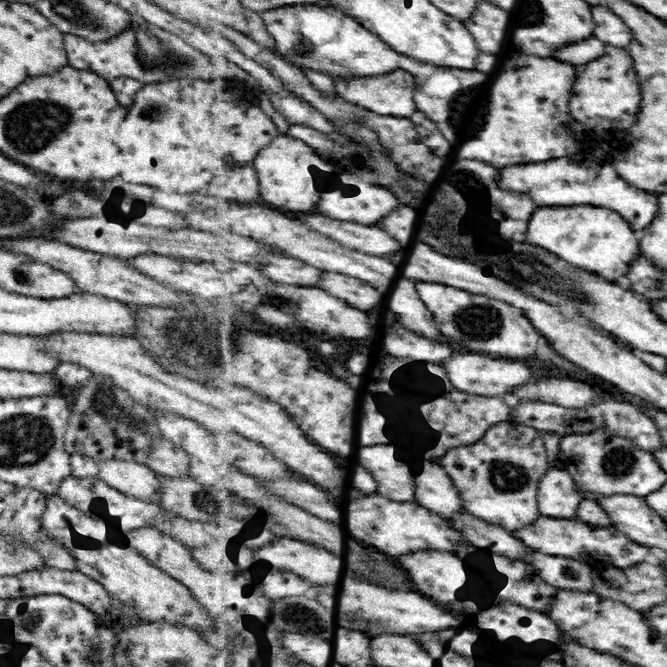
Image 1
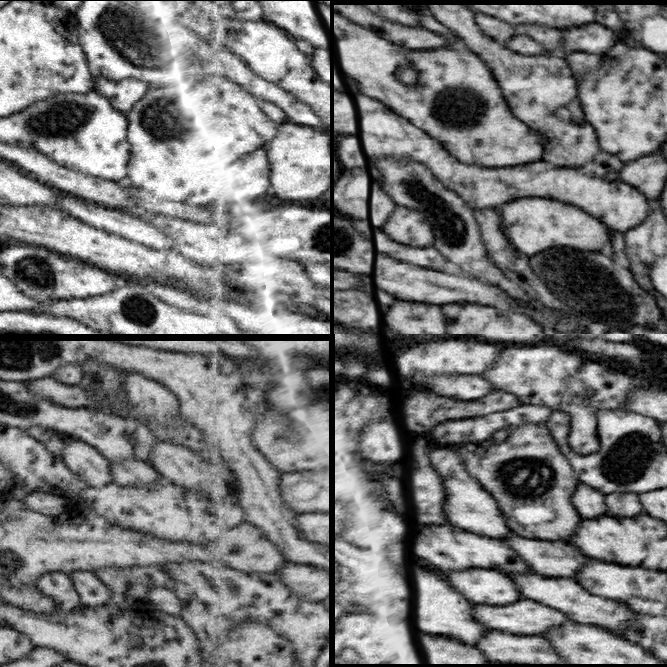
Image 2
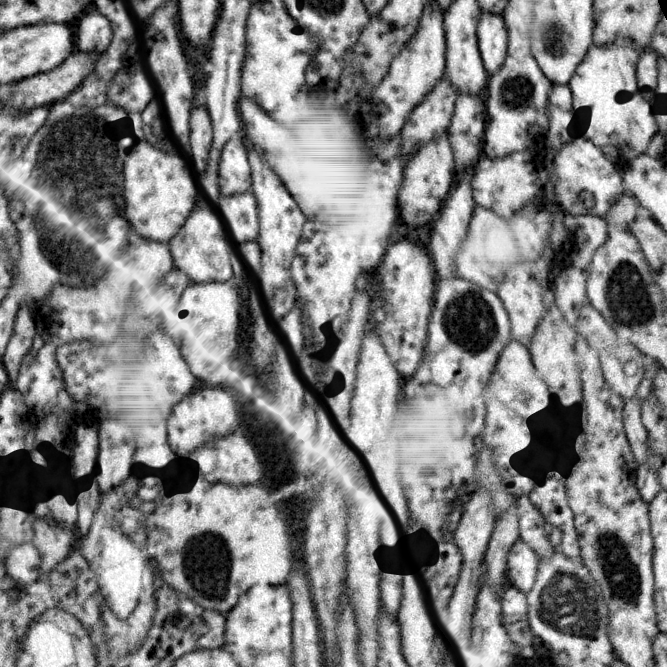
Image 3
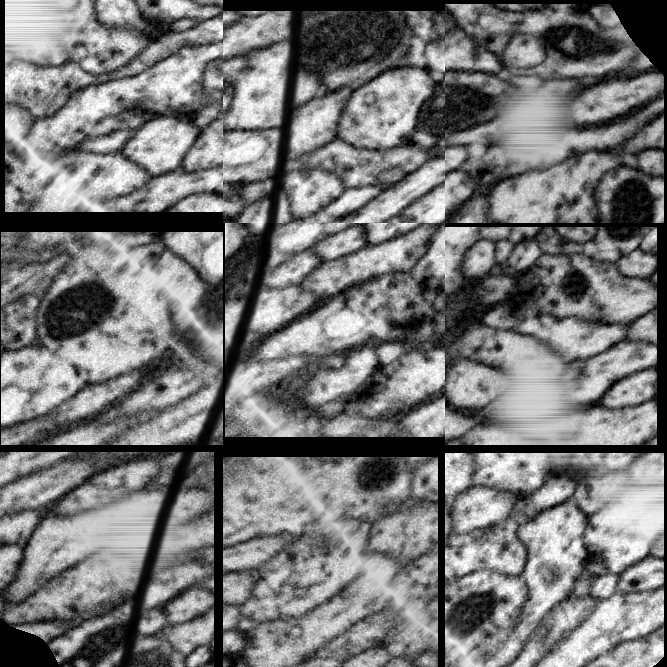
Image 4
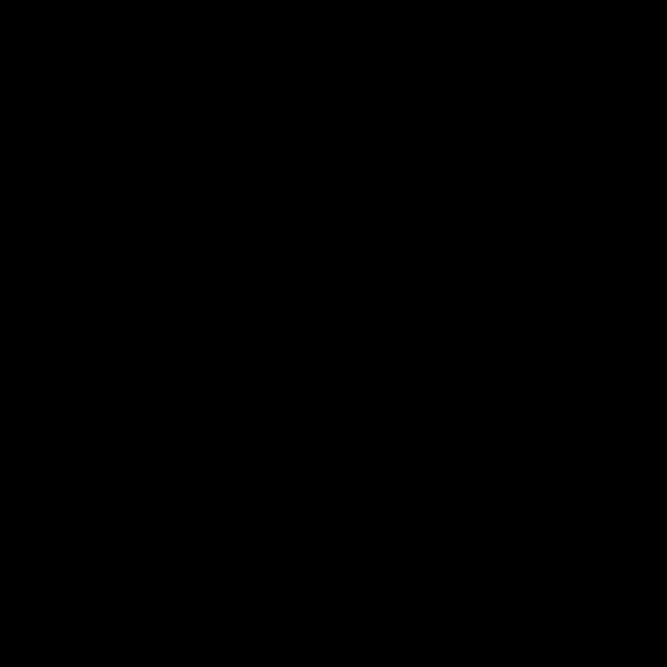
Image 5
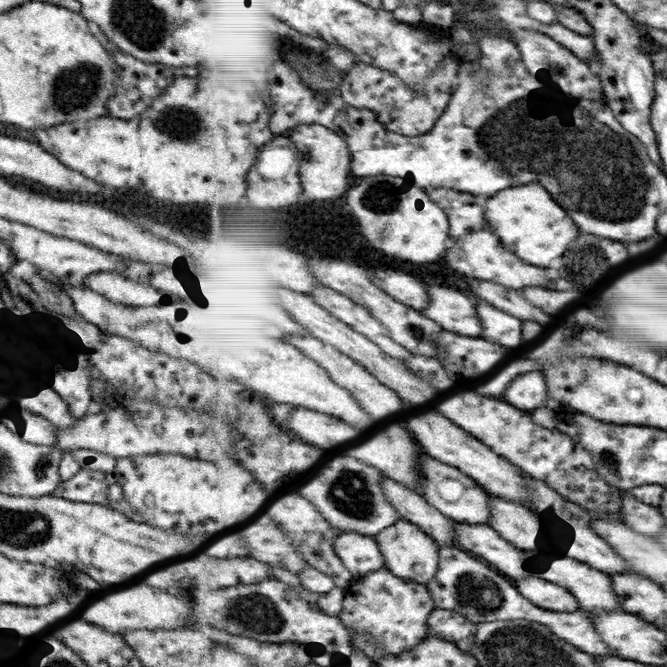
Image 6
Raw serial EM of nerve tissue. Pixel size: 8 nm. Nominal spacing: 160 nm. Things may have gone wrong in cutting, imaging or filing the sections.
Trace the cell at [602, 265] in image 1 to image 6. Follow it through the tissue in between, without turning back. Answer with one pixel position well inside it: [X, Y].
[528, 220]

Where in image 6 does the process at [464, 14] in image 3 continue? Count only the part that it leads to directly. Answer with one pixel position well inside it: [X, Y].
[594, 588]

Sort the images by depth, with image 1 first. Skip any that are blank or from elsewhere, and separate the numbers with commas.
1, 2, 4, 3, 6

